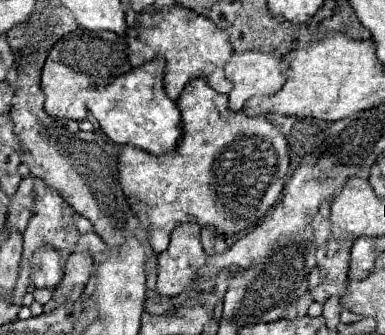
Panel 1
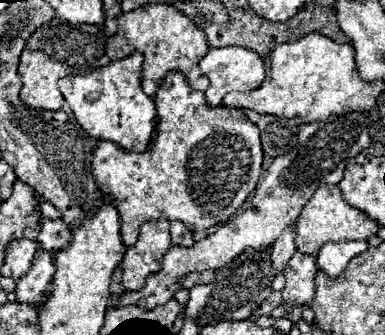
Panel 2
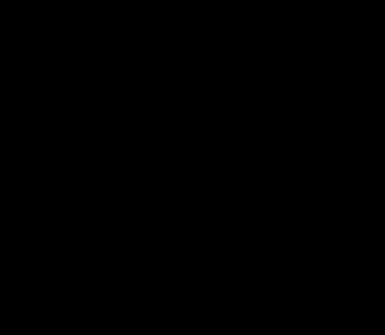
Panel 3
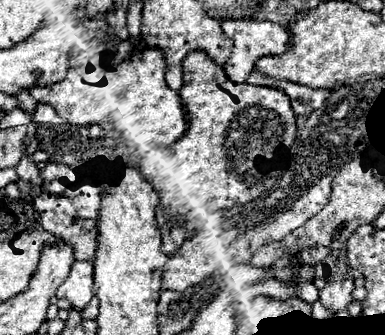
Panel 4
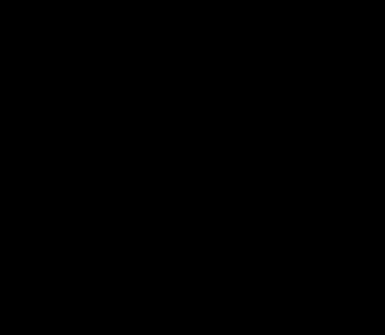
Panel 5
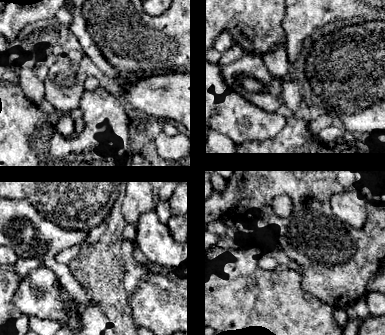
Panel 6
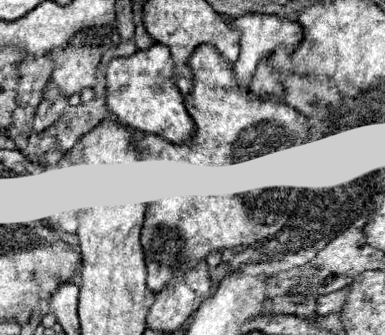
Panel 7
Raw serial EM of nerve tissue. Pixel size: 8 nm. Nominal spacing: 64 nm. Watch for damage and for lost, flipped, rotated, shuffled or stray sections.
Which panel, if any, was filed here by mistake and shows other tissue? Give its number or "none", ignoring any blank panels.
6

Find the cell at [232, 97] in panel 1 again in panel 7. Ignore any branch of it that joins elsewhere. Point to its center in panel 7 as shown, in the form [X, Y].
[260, 34]

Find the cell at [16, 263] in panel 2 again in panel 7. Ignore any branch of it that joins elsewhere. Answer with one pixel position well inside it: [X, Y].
[64, 306]

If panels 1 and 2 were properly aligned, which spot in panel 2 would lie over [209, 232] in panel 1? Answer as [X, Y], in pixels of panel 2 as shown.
[178, 228]

